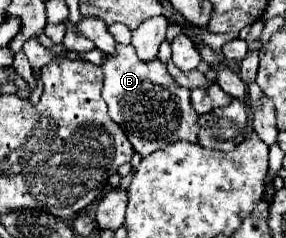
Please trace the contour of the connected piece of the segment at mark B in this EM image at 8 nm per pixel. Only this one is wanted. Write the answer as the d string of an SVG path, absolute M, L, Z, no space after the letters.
M117 44L117 54L105 60L103 72L103 98L107 102L109 116L125 130L135 152L149 156L175 140L197 142L199 114L191 106L189 90L175 84L175 80L167 74L163 62L143 62L137 58L131 46Z

